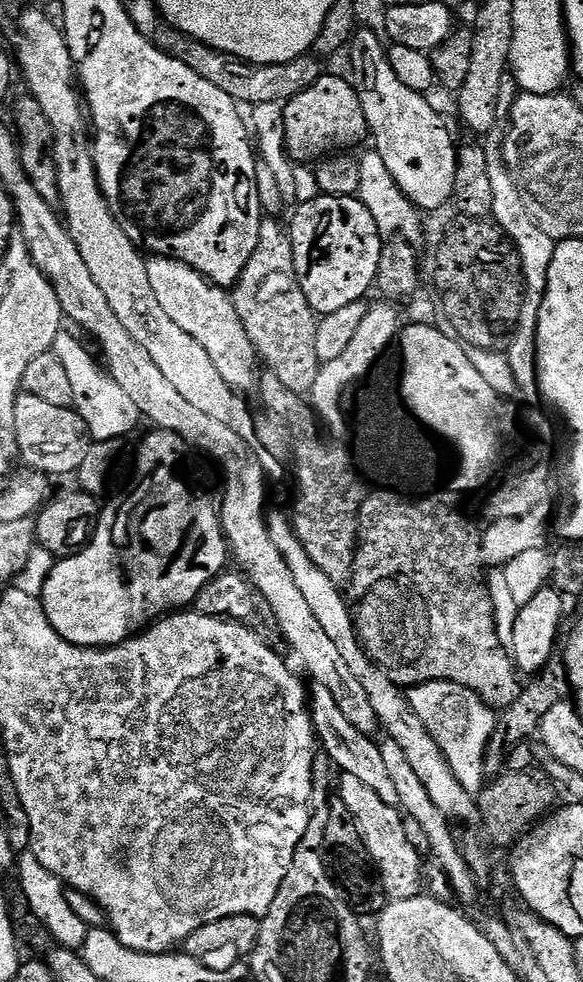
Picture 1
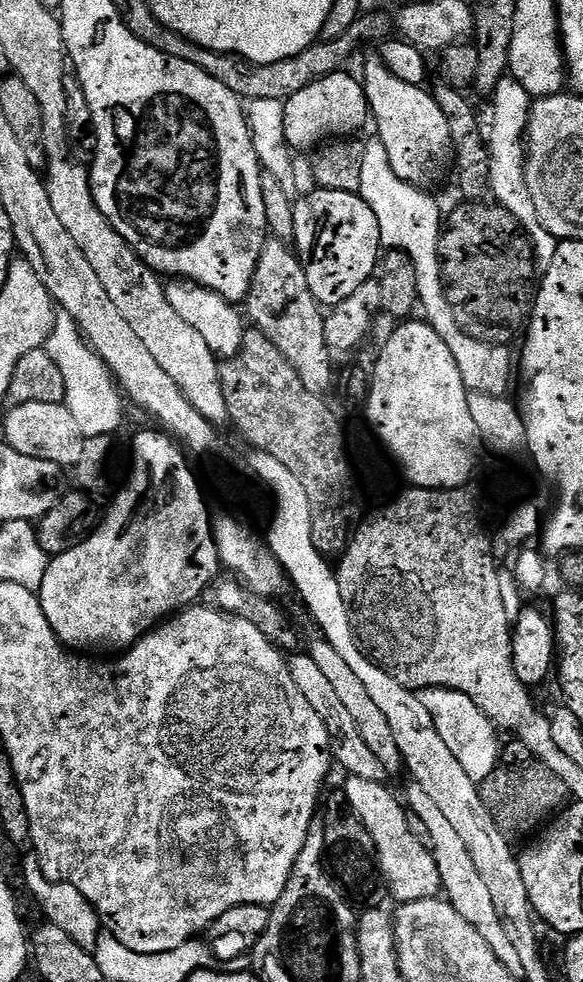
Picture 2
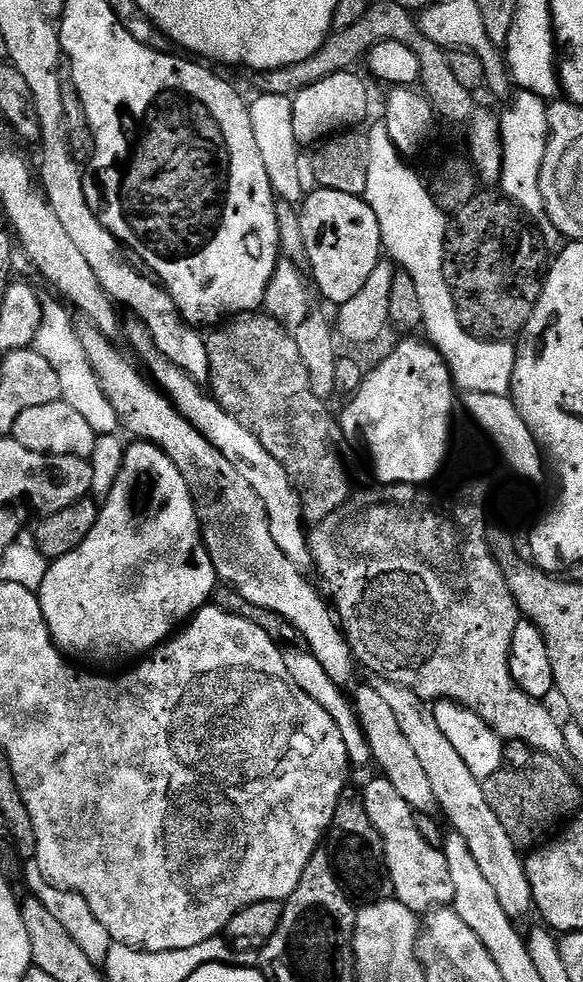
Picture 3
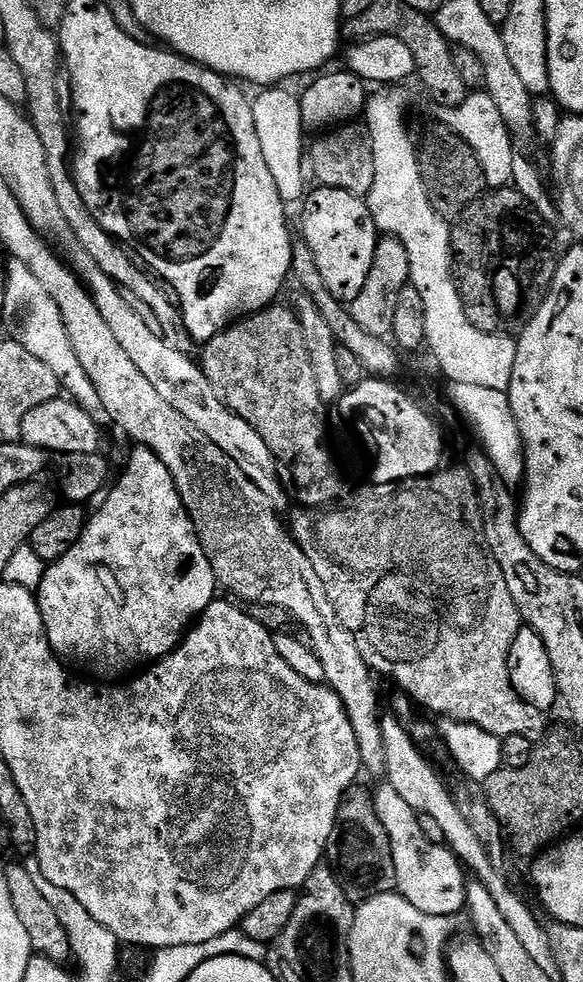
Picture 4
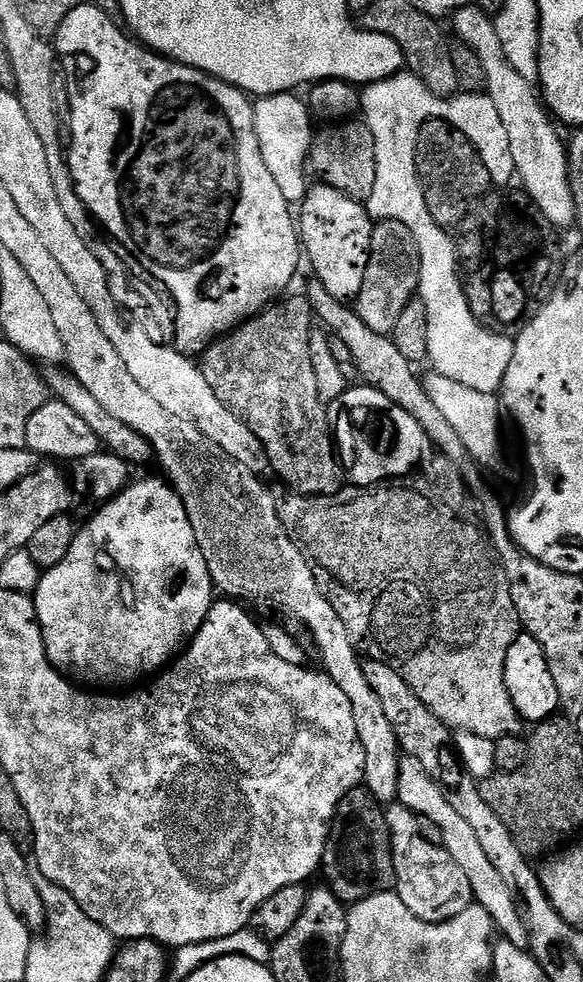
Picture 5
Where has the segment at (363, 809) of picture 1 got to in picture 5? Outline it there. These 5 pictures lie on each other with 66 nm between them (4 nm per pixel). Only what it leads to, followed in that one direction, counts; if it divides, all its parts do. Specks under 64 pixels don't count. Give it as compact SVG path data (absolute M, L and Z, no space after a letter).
M393 802L386 808L386 832L390 837L390 859L392 861L392 870L394 873L394 891L400 897L400 901L406 906L406 910L427 924L441 924L466 910L468 905L473 903L474 897L470 880L466 874L462 874L458 864L450 858L450 854L439 843L427 840L420 836L421 821L415 812L411 812L405 804Z

